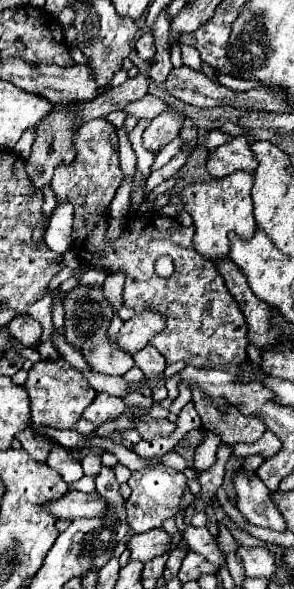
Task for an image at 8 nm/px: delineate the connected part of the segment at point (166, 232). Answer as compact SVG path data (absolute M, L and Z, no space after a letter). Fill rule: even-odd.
M100 118L96 122L82 124L74 134L74 150L76 156L70 164L60 164L54 170L52 178L52 190L58 196L58 202L70 200L74 204L74 250L78 252L80 260L84 260L88 266L102 268L108 272L124 270L126 272L126 284L124 284L124 304L132 306L136 312L140 312L146 306L152 306L160 310L166 316L166 330L160 332L156 338L152 338L152 346L166 358L168 364L184 360L190 366L200 368L218 368L226 364L240 364L246 360L246 344L248 344L248 324L244 320L244 314L238 306L238 302L230 296L230 292L224 286L222 276L218 274L212 260L200 256L192 244L194 228L182 226L174 218L160 216L158 212L150 212L150 220L146 220L146 214L134 213L126 221L124 234L118 238L118 242L106 242L104 230L108 222L108 204L112 202L124 174L120 170L118 160L118 134L116 128L106 120ZM168 254L174 260L174 272L170 278L160 278L154 272L154 262L158 256Z

